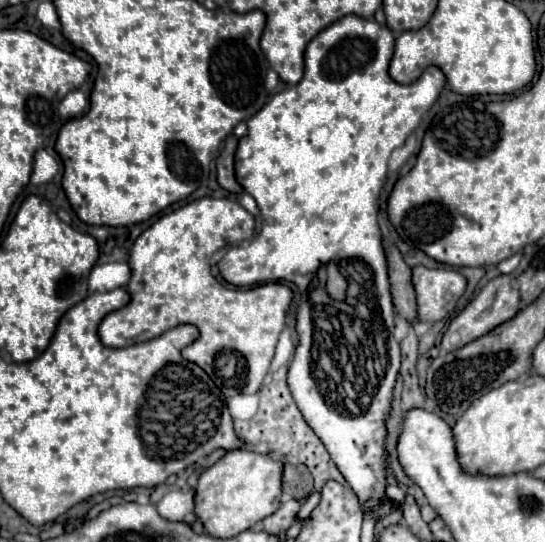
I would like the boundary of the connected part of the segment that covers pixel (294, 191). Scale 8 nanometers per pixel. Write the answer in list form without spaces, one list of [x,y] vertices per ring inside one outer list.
[[[343,16],[341,20],[337,20],[335,24],[327,26],[321,34],[317,34],[305,50],[305,74],[301,78],[299,84],[285,88],[283,92],[275,94],[255,116],[251,116],[247,120],[249,132],[245,138],[239,140],[239,148],[235,154],[235,176],[237,182],[243,186],[243,190],[247,194],[251,194],[259,206],[259,210],[263,212],[263,230],[259,232],[257,238],[253,238],[249,244],[245,246],[235,246],[229,248],[225,252],[225,256],[219,260],[219,272],[221,276],[235,286],[253,286],[259,282],[279,282],[279,280],[287,280],[293,282],[299,288],[299,304],[297,304],[297,322],[295,322],[295,330],[299,336],[299,344],[295,348],[295,356],[289,364],[289,372],[287,372],[287,384],[291,388],[291,394],[297,402],[297,408],[301,410],[303,418],[307,420],[307,424],[311,424],[311,430],[319,436],[319,440],[325,444],[327,452],[331,454],[333,462],[337,464],[339,472],[345,476],[345,480],[349,482],[349,486],[355,490],[355,494],[359,496],[361,504],[365,510],[369,508],[377,508],[381,506],[387,498],[383,494],[385,490],[385,458],[383,458],[383,442],[385,442],[385,418],[387,412],[391,410],[391,396],[393,396],[393,386],[399,374],[399,342],[393,338],[393,302],[391,302],[391,292],[389,292],[389,280],[387,280],[387,260],[385,260],[385,252],[383,252],[383,244],[381,244],[381,232],[377,226],[377,208],[375,208],[375,198],[385,182],[387,176],[387,160],[389,154],[403,146],[405,138],[419,126],[423,114],[433,106],[433,102],[437,100],[439,92],[445,86],[445,76],[439,68],[429,66],[419,80],[415,80],[409,86],[401,86],[397,82],[393,82],[387,74],[389,68],[389,60],[393,56],[393,34],[387,26],[379,26],[373,20],[367,18],[359,18],[359,16]]]

